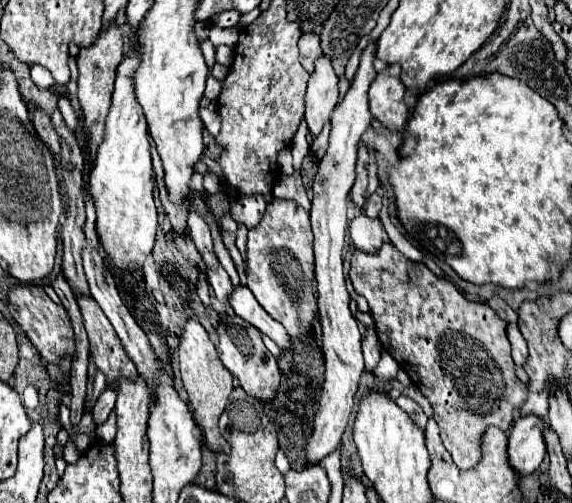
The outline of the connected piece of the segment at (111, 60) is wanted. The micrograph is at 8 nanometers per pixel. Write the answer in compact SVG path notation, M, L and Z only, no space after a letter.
M117 24L107 26L107 30L101 30L93 42L93 46L79 48L77 56L77 68L79 68L79 78L77 78L77 96L83 108L85 124L89 130L89 154L91 158L95 156L95 148L99 146L103 138L103 128L105 128L105 118L111 108L111 94L113 94L113 82L115 82L115 70L119 62L123 60L123 36Z

